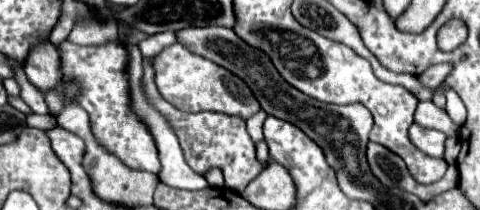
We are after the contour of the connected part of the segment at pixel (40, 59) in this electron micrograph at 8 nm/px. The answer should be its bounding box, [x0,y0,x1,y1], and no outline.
[24,42,60,94]

